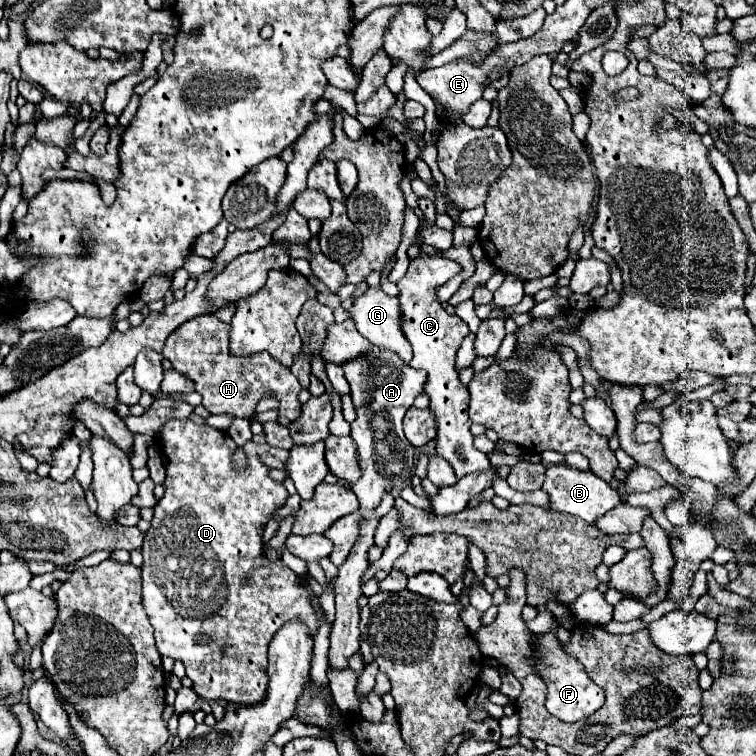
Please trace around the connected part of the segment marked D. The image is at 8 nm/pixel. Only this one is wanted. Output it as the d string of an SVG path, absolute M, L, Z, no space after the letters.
M188 418L168 420L160 430L160 444L170 460L170 468L166 468L164 496L154 508L152 526L142 546L142 606L154 628L156 648L162 656L184 664L186 676L192 680L192 690L202 700L222 700L240 706L260 704L268 688L266 666L272 636L294 618L308 626L310 636L318 632L316 610L298 576L280 560L270 562L262 554L262 530L270 514L286 502L288 492L268 476L270 470L258 460L258 454L270 452L286 462L288 450L250 440L244 444L248 464L244 470L236 470L232 464L236 442L220 430L198 426Z

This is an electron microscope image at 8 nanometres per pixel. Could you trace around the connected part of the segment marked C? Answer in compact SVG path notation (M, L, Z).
M424 254L410 258L410 266L406 276L402 276L398 284L398 300L400 300L400 328L404 328L404 336L412 344L414 356L410 366L426 370L428 384L424 384L424 394L430 398L430 412L436 418L438 434L436 434L436 452L450 462L456 472L456 478L462 478L470 472L484 472L490 468L486 454L474 448L474 436L470 432L470 418L468 418L468 388L460 382L456 370L456 352L464 336L470 334L466 322L456 314L448 314L442 304L438 302L436 290L446 284L452 276L460 274L462 268L458 262L444 258L442 254Z

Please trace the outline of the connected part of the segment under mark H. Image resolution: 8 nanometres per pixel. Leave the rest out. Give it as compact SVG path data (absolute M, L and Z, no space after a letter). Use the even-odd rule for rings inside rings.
M212 314L196 316L184 322L172 336L168 336L162 356L168 358L174 370L186 374L194 380L196 392L202 396L202 406L210 414L232 414L238 418L250 418L254 414L256 402L268 392L278 394L280 416L290 422L300 416L302 404L298 402L298 392L302 386L290 368L284 368L278 360L268 356L268 352L254 354L250 358L228 356L228 324L220 322Z

